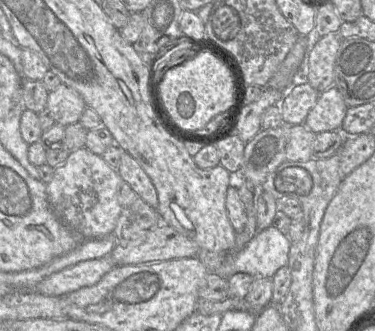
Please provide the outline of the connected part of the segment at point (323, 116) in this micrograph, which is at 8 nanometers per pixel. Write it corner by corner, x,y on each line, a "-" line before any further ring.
330,87
320,93
303,124
315,134
340,130
347,109
339,90
336,87

